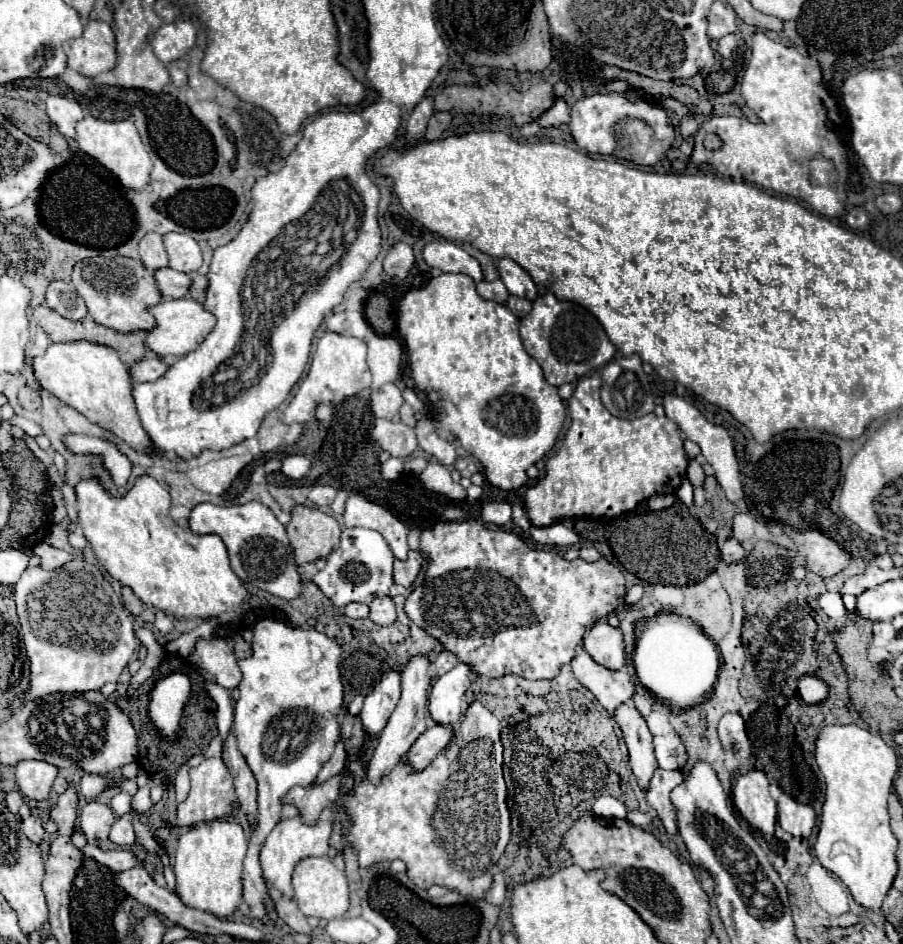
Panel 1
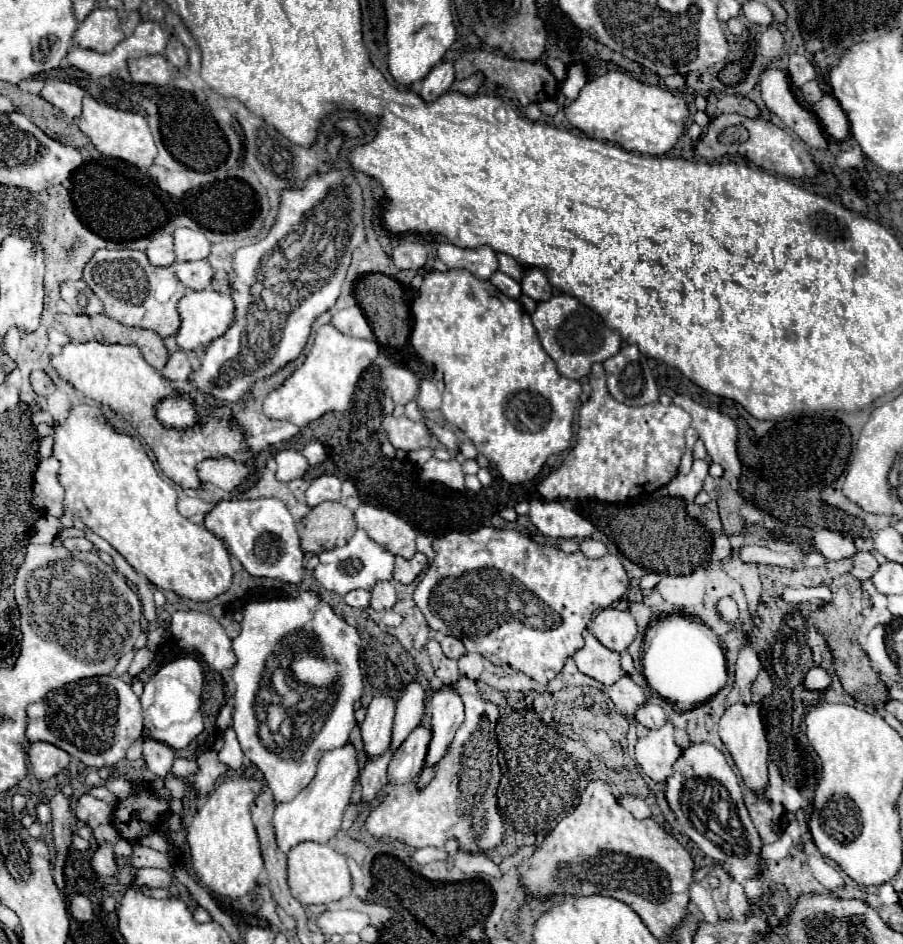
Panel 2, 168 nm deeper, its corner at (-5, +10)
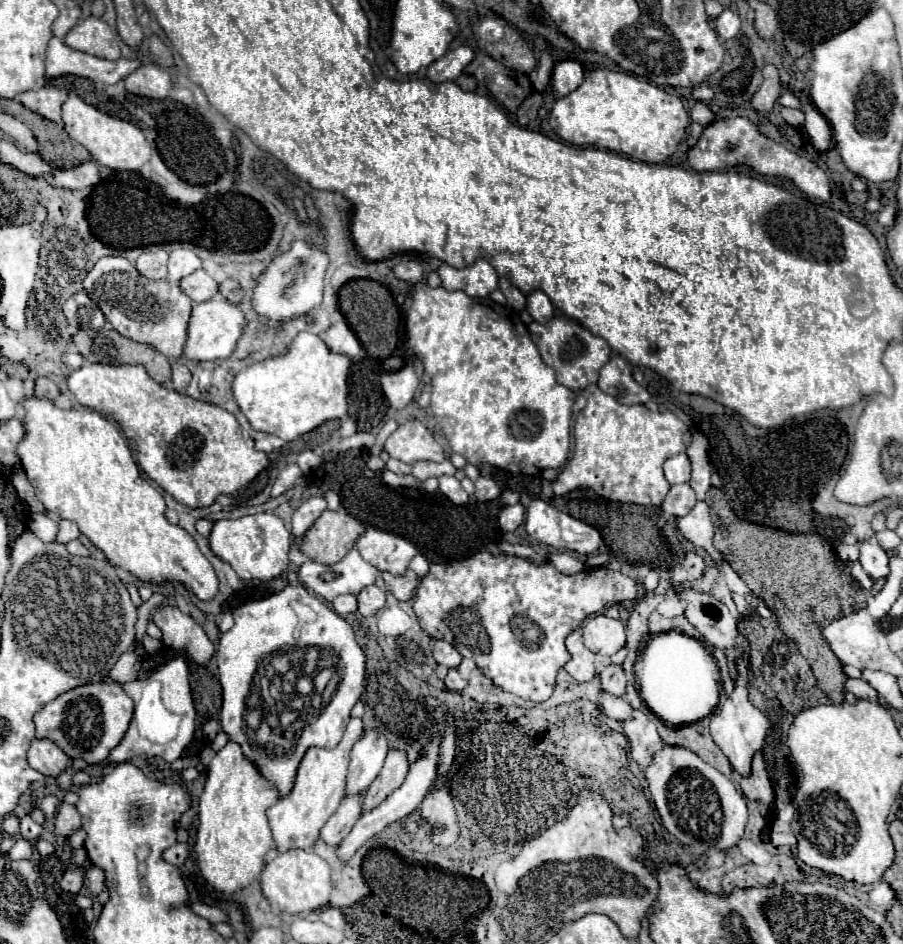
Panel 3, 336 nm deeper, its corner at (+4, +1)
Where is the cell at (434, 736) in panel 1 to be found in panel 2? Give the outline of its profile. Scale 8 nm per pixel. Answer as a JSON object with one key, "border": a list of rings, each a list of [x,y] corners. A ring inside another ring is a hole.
{"border":[[[423,725],[407,735],[407,739],[395,749],[389,761],[389,771],[387,771],[389,785],[403,785],[415,781],[415,777],[423,769],[429,741],[431,741],[431,729]]]}

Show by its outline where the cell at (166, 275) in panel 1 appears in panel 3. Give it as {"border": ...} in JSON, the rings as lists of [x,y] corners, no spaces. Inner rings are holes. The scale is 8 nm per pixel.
{"border":[[[196,270],[190,276],[182,278],[178,286],[192,302],[206,302],[214,296],[224,298],[218,291],[218,282],[210,274],[206,274],[204,270]]]}

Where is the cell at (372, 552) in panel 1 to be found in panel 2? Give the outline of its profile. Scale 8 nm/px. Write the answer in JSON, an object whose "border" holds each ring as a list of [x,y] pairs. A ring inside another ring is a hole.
{"border":[[[357,529],[345,547],[319,555],[319,565],[315,567],[313,575],[327,591],[333,591],[341,597],[353,589],[371,591],[377,581],[393,579],[393,555],[383,545],[377,545],[373,539],[369,539],[363,529]]]}

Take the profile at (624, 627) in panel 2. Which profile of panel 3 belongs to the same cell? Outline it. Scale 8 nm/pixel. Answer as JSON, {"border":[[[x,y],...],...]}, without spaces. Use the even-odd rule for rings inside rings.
{"border":[[[594,616],[582,624],[584,646],[594,654],[612,656],[626,644],[626,626],[620,620],[606,616]]]}

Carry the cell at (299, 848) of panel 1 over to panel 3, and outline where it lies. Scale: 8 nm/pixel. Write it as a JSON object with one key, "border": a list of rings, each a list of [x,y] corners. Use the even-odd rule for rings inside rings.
{"border":[[[350,718],[346,732],[340,740],[340,744],[332,750],[324,748],[310,748],[300,762],[296,784],[292,792],[278,800],[270,810],[266,810],[270,830],[274,836],[274,846],[278,852],[286,852],[292,848],[312,848],[314,842],[320,838],[320,830],[326,824],[326,820],[338,810],[340,802],[346,798],[346,772],[348,772],[348,760],[350,750],[354,742],[362,736],[364,724],[360,718]]]}

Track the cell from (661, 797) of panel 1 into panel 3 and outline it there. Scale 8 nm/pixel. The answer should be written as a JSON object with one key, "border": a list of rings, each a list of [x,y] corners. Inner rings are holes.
{"border":[[[634,710],[634,718],[630,722],[620,722],[624,726],[624,734],[632,746],[632,760],[642,768],[648,768],[654,756],[664,748],[664,742],[656,730],[656,724],[640,710]]]}

